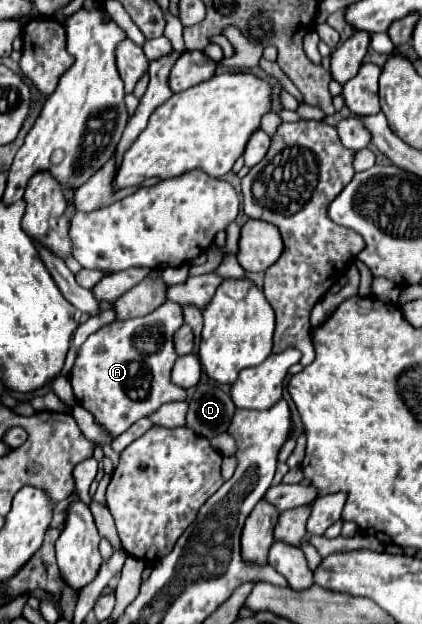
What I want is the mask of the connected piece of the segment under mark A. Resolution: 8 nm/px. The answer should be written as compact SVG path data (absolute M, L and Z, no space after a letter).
M166 301L144 317L104 325L82 345L70 371L72 391L76 401L90 411L112 437L118 437L134 421L150 415L160 405L186 399L186 391L170 379L172 365L178 357L172 337L182 323L180 305Z

